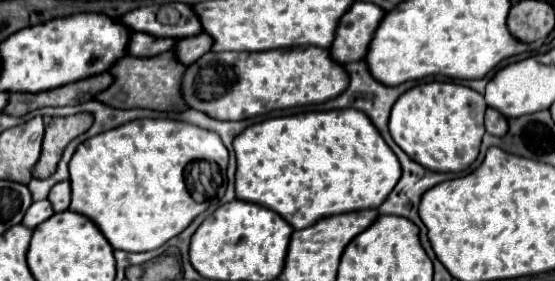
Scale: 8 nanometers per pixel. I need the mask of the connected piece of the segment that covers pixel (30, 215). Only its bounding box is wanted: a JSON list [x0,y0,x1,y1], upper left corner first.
[22,199,54,229]

